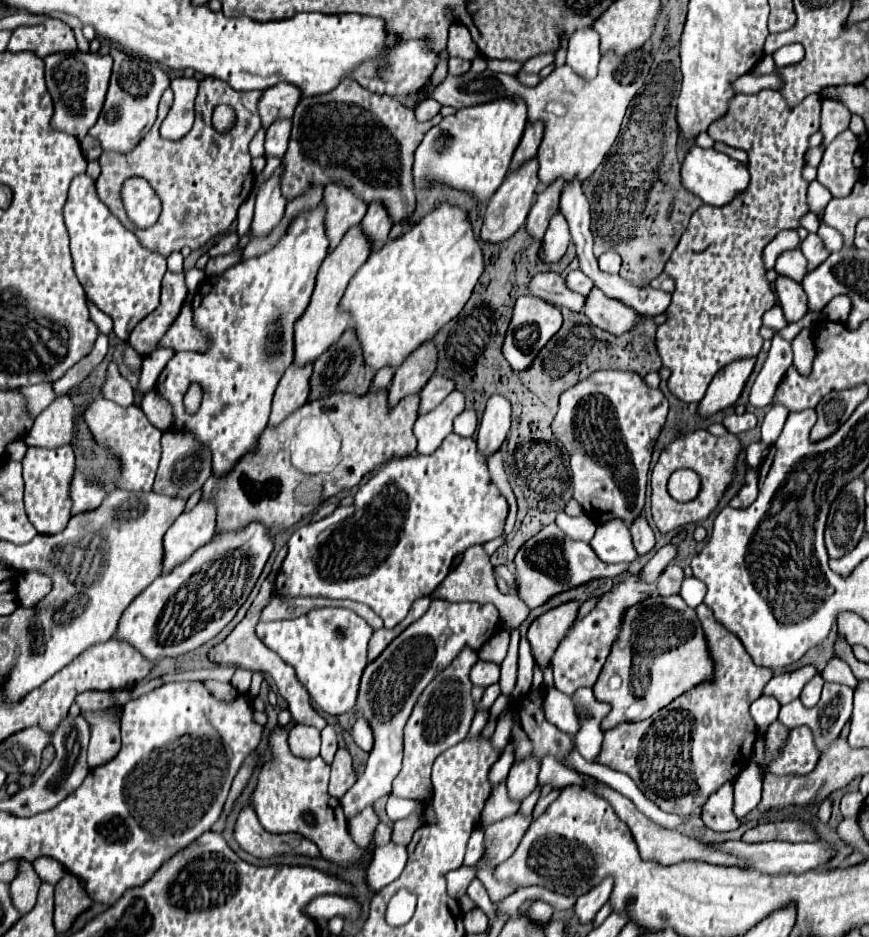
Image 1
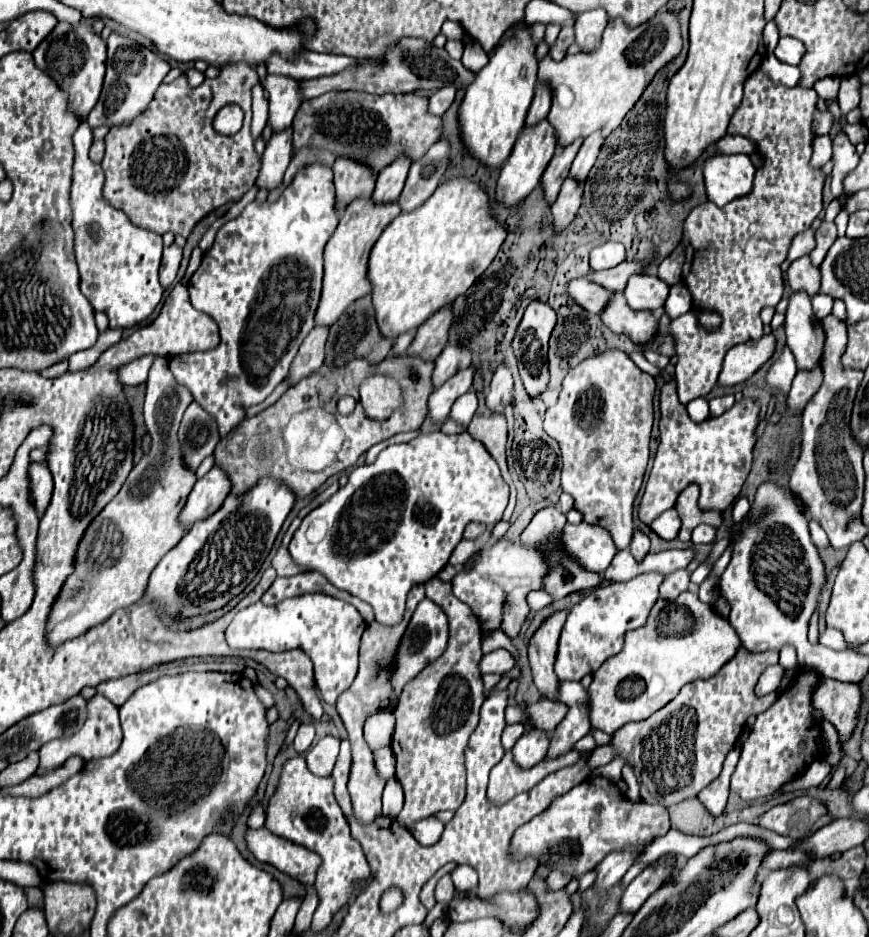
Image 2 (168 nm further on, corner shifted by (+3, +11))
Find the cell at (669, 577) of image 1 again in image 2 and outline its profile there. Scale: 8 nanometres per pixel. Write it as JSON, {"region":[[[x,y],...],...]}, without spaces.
{"region":[[[675,570],[661,584],[661,598],[675,600],[687,588],[689,588],[689,572],[687,570]]]}

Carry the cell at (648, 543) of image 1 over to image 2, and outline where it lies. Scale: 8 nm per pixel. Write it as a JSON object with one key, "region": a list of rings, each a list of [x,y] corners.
{"region":[[[635,530],[635,534],[633,534],[633,542],[631,542],[631,554],[633,554],[633,558],[637,560],[637,562],[641,562],[645,556],[647,556],[647,552],[649,552],[649,538],[643,534],[643,532],[639,532],[639,530]]]}

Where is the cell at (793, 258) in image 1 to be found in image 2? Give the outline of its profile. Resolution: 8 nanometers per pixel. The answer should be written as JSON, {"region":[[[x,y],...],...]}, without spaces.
{"region":[[[803,256],[795,260],[789,270],[787,270],[787,280],[789,286],[795,292],[807,292],[809,296],[819,294],[819,284],[821,284],[821,272],[815,268],[809,260],[809,256]]]}

